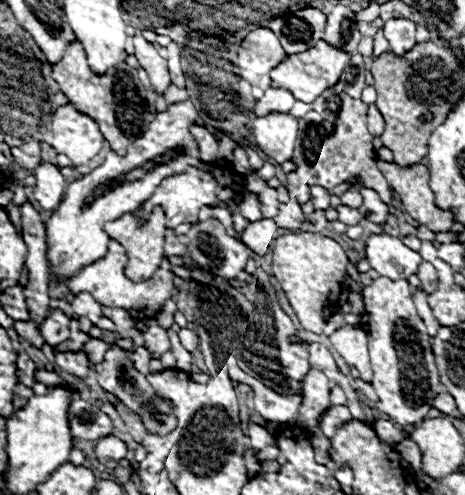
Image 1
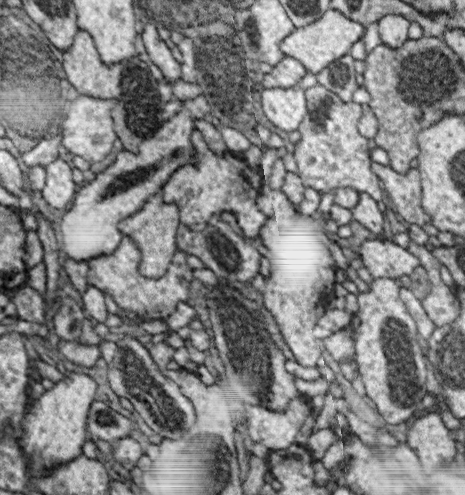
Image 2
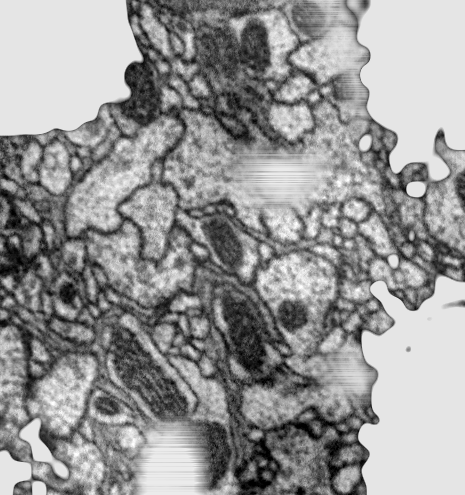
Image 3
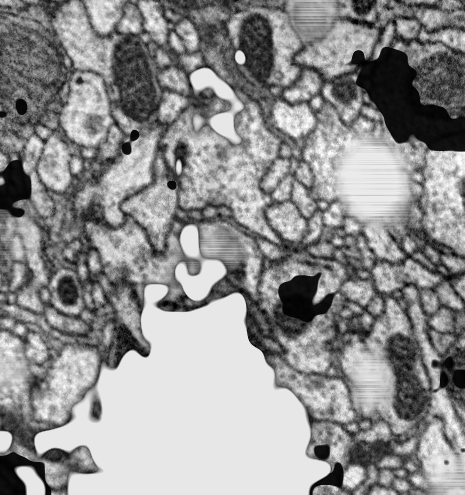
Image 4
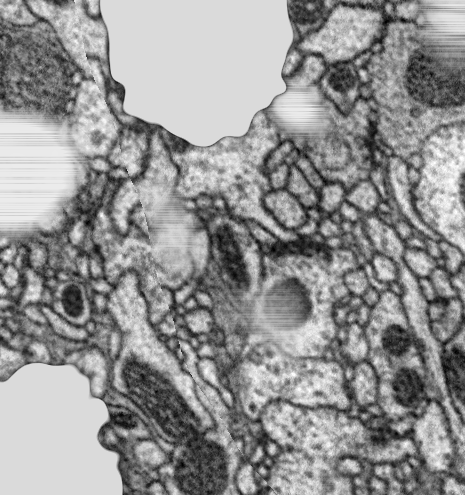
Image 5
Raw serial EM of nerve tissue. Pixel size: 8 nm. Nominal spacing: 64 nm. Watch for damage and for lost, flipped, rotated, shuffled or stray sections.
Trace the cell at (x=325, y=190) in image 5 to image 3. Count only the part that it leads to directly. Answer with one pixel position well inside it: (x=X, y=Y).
(x=333, y=216)

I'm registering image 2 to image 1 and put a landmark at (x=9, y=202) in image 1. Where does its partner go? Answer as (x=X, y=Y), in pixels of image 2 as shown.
(x=20, y=201)

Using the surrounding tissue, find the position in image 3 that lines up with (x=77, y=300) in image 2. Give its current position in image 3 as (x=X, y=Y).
(x=74, y=286)

